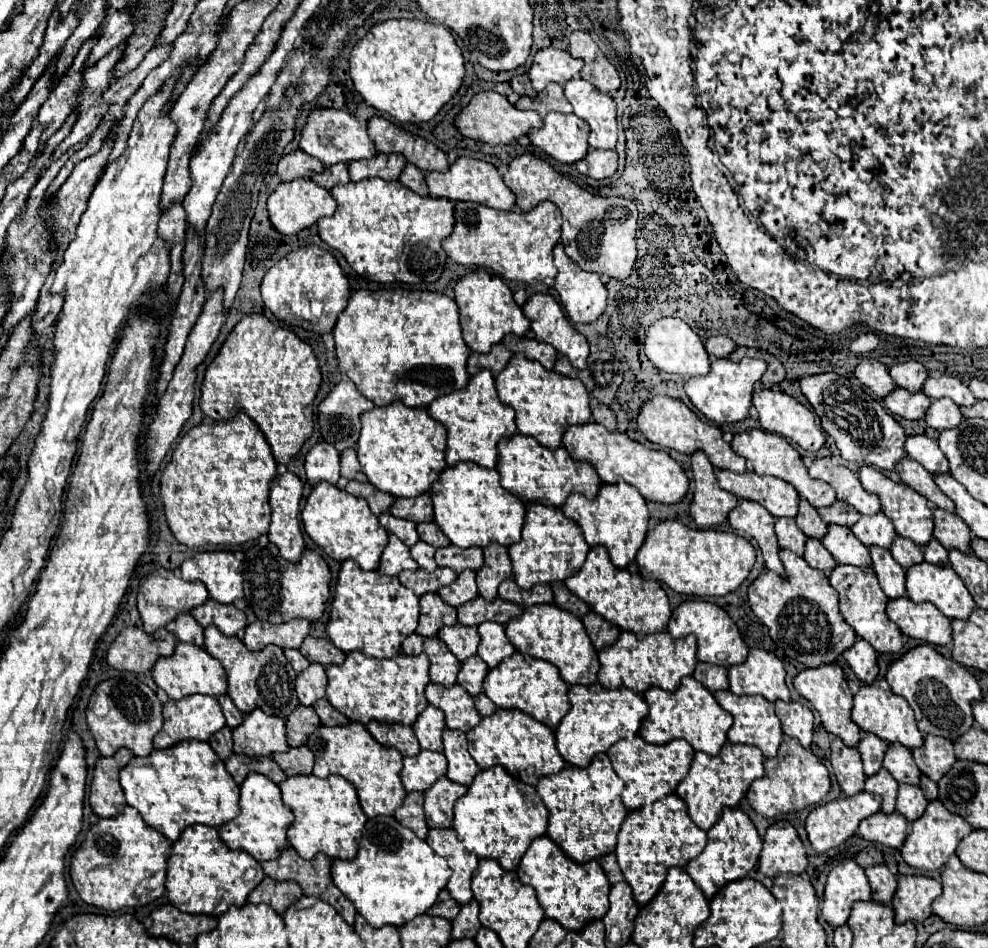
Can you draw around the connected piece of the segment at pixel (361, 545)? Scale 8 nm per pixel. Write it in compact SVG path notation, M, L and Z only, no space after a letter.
M323 481L313 487L303 507L303 527L307 535L335 561L353 559L361 569L377 569L377 559L381 557L381 547L385 547L387 531L379 525L377 517L369 511L365 499L349 495L335 485Z

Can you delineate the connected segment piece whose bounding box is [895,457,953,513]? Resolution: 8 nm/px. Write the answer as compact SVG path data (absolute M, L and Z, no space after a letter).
M905 457L903 461L899 461L895 465L895 469L905 485L913 487L917 493L927 497L935 507L941 507L941 509L947 509L953 513L953 503L937 489L937 485L933 483L933 475L929 475L929 471L925 471L921 467L921 463Z

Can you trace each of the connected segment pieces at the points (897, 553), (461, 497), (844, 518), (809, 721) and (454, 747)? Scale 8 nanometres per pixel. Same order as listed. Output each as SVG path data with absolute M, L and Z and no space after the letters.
M895 537L891 547L889 547L893 559L903 565L905 569L915 565L915 563L921 563L923 561L923 555L921 555L921 547L915 545L911 539L905 539L905 537Z
M471 461L445 467L439 475L439 483L433 483L429 495L433 501L435 523L457 547L485 547L489 541L509 547L521 537L525 505L501 487L501 477L495 469L485 469Z
M837 501L829 507L821 507L817 511L819 511L821 519L825 519L825 523L837 523L837 525L845 525L845 527L851 527L861 517L857 511L853 511L853 507L849 507L847 503L841 503L841 501Z
M775 701L775 713L781 719L783 733L795 737L803 747L811 747L813 739L813 713L799 701Z
M445 729L443 731L443 753L447 757L447 777L455 783L461 783L461 785L469 785L479 767L477 763L473 761L473 757L469 755L467 751L467 737L465 733L461 731L453 731L453 729Z

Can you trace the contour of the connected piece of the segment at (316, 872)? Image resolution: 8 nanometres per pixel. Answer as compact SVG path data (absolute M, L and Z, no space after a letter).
M285 847L281 849L281 855L277 859L271 859L271 861L265 861L261 863L265 875L273 877L273 879L279 879L279 881L295 881L305 895L311 895L311 897L319 897L323 901L327 901L329 905L333 905L337 909L337 913L343 915L343 919L353 925L353 917L355 917L355 907L353 903L333 885L333 879L331 879L331 859L323 853L317 853L313 859L303 859L301 855L297 855L297 851L293 851L293 847Z

